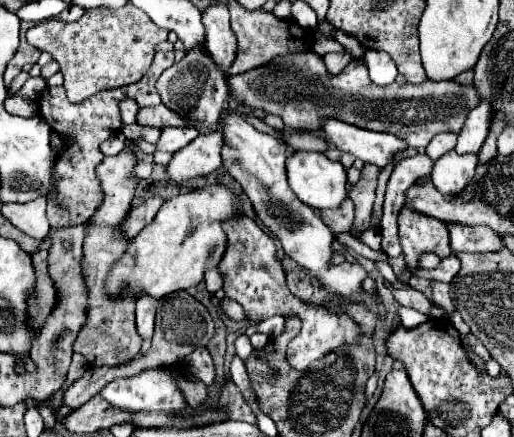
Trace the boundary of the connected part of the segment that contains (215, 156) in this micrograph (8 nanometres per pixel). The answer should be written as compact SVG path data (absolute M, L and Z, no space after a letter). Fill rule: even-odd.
M219 131L199 135L187 147L179 149L171 159L171 163L167 165L171 181L181 183L197 175L213 173L223 163L221 149L223 149L223 135Z

